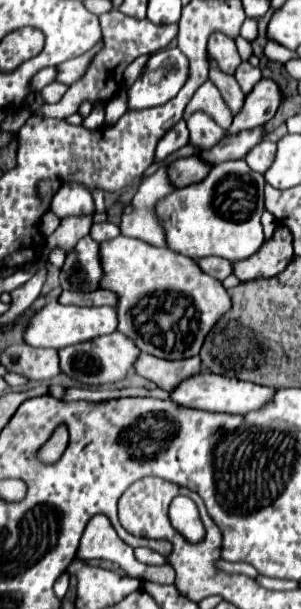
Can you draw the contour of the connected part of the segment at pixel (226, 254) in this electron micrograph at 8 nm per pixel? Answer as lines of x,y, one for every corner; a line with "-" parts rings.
244,159
226,161
208,173
200,183
176,189
154,207
154,213
164,225
166,245
190,259
206,255
224,257
228,261
242,261
254,255
264,243
260,217
264,213
264,177
250,171

